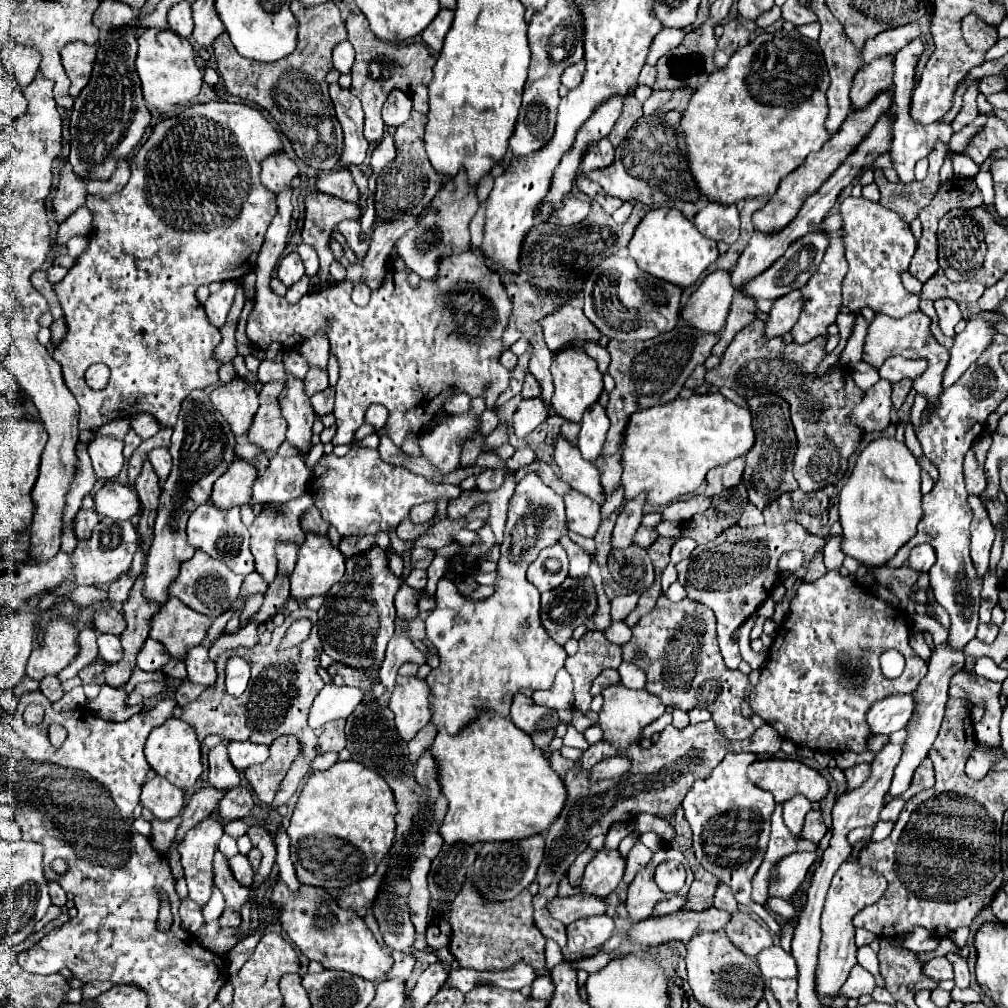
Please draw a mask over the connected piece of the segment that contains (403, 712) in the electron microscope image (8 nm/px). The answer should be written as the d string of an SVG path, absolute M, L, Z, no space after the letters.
M398 676L390 710L396 714L396 728L404 740L412 740L430 720L430 686L418 676Z

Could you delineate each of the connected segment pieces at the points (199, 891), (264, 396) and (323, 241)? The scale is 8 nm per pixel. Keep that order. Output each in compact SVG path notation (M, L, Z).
M210 814L202 822L198 822L198 826L190 828L184 840L178 844L190 898L202 906L210 900L214 890L212 858L220 838L224 836L222 826L222 818Z
M268 382L262 386L260 408L246 434L248 442L260 446L266 454L274 454L286 438L286 420L282 418L278 404L282 388L284 388L282 382Z
M314 192L306 196L306 220L302 238L306 244L316 248L320 256L320 286L328 286L334 280L328 274L330 264L335 260L330 250L330 240L334 228L342 220L360 220L362 208L352 202L344 202L336 196L328 196L324 192Z

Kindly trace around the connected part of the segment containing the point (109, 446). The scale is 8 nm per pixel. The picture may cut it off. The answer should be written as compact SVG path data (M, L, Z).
M98 436L92 440L92 444L88 444L88 454L98 478L112 478L122 470L122 448L124 442L114 436Z

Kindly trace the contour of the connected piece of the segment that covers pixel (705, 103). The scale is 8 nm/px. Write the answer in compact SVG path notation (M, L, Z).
M796 28L792 32L760 34L748 46L736 50L726 68L710 74L694 92L680 120L690 174L694 174L702 198L724 206L756 196L770 198L778 190L780 180L796 170L810 152L818 152L830 138L824 128L828 116L828 82L830 78L818 42L802 36Z

